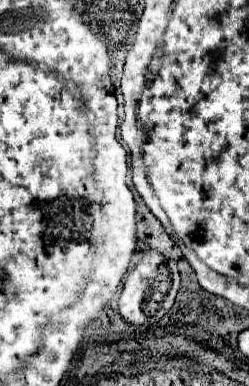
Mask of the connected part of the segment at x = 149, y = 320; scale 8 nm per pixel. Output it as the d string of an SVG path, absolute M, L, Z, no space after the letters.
M149 249L125 277L123 293L119 299L119 311L125 317L125 321L133 323L135 327L153 327L173 307L179 287L181 287L181 277L177 261L167 259L159 251Z

